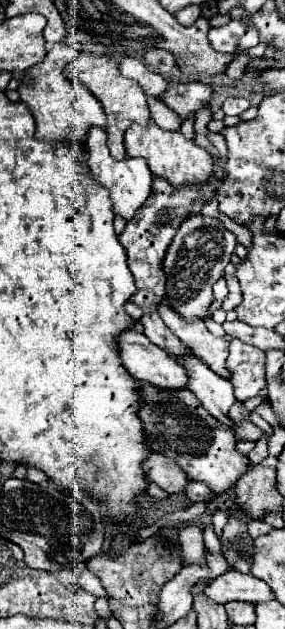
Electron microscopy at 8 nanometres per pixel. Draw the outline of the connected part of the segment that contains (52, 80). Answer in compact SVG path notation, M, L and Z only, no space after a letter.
M55 43L49 47L45 59L39 65L33 65L31 69L23 71L23 79L19 85L19 95L21 101L25 105L29 105L33 117L35 117L35 137L41 141L55 141L55 139L63 139L63 141L71 141L71 143L79 143L79 147L85 143L87 139L87 131L95 125L99 127L107 127L105 121L105 113L103 113L103 105L99 105L99 99L95 95L91 95L91 91L81 85L71 81L65 75L65 67L73 61L73 57L77 55L77 49L73 45L63 45L63 43Z

